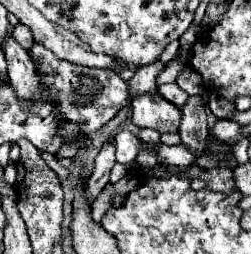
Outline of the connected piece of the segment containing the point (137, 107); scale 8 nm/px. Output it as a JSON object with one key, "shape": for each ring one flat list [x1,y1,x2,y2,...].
{"shape":[[149,91,145,95,137,95,131,101,133,123,137,127,149,127,159,133,177,131,181,123,181,109,173,107,167,99,159,95,159,91]]}

